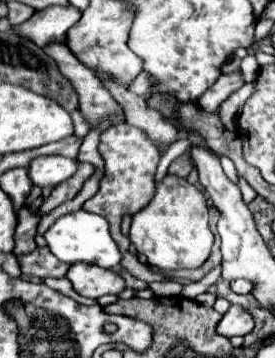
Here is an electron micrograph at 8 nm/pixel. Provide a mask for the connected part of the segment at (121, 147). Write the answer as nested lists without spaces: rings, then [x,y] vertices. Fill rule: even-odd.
[[[127,123],[113,126],[103,132],[102,135],[108,135],[108,139],[100,139],[99,151],[104,160],[104,174],[101,178],[101,186],[93,198],[85,202],[85,210],[103,216],[109,226],[111,226],[111,236],[117,242],[123,260],[121,266],[127,268],[135,278],[145,280],[145,282],[161,282],[165,276],[159,272],[151,272],[145,264],[141,264],[133,254],[129,254],[129,240],[121,234],[121,218],[123,214],[135,214],[141,208],[147,206],[151,196],[155,194],[155,172],[157,172],[157,162],[161,158],[161,152],[157,150],[155,144],[147,140],[147,136],[138,128],[129,126]],[[126,124],[126,127],[125,127]]]

